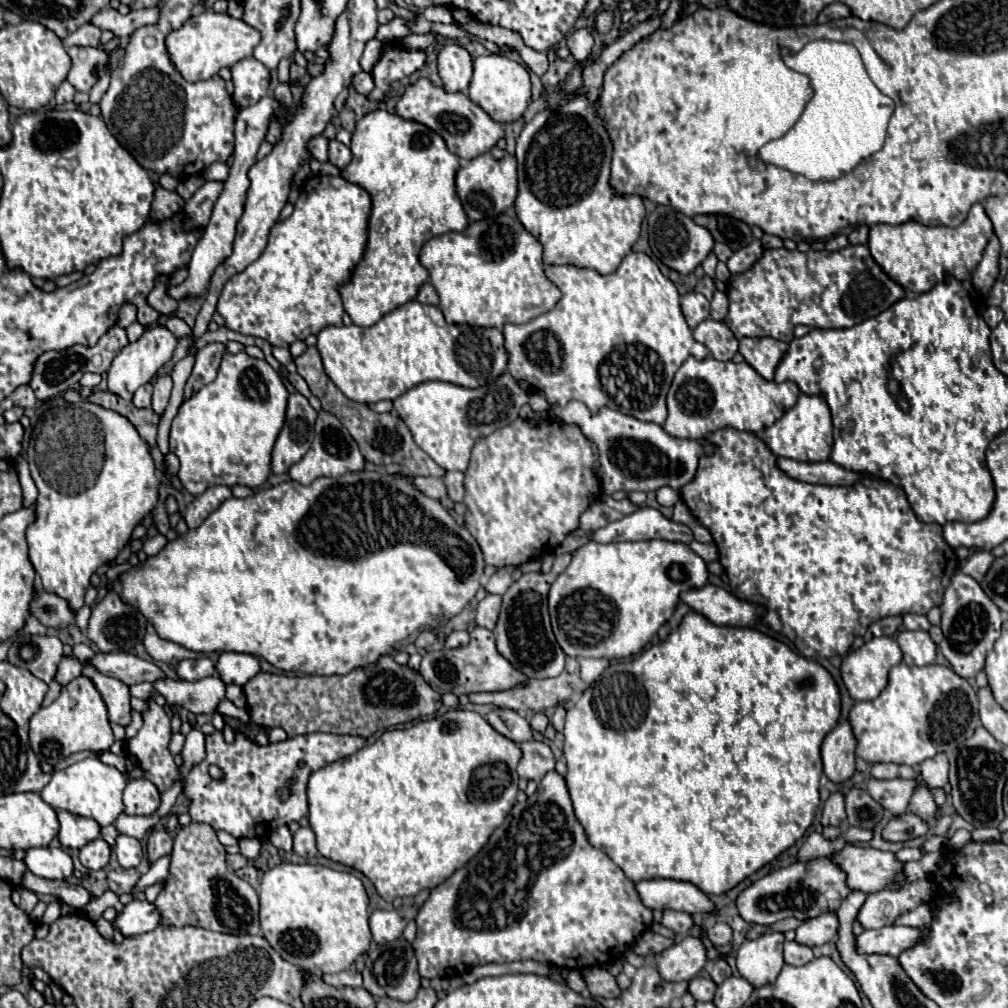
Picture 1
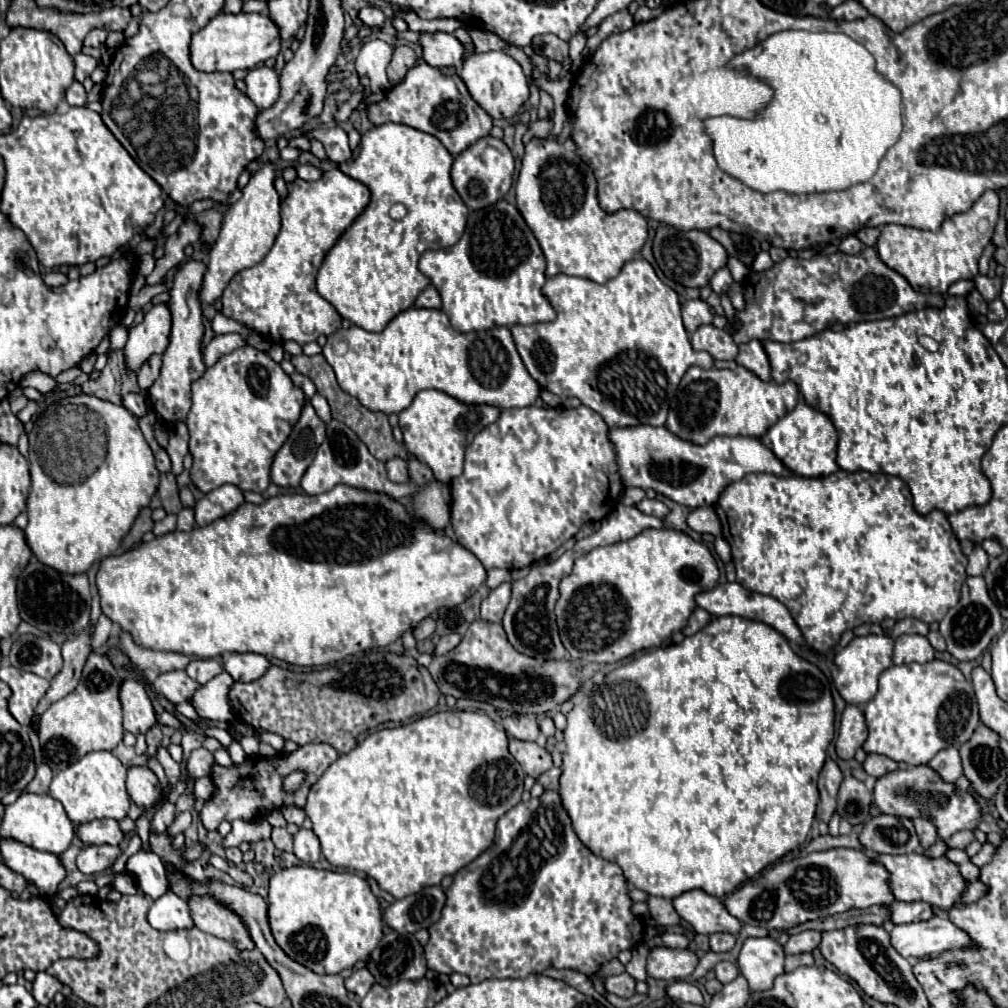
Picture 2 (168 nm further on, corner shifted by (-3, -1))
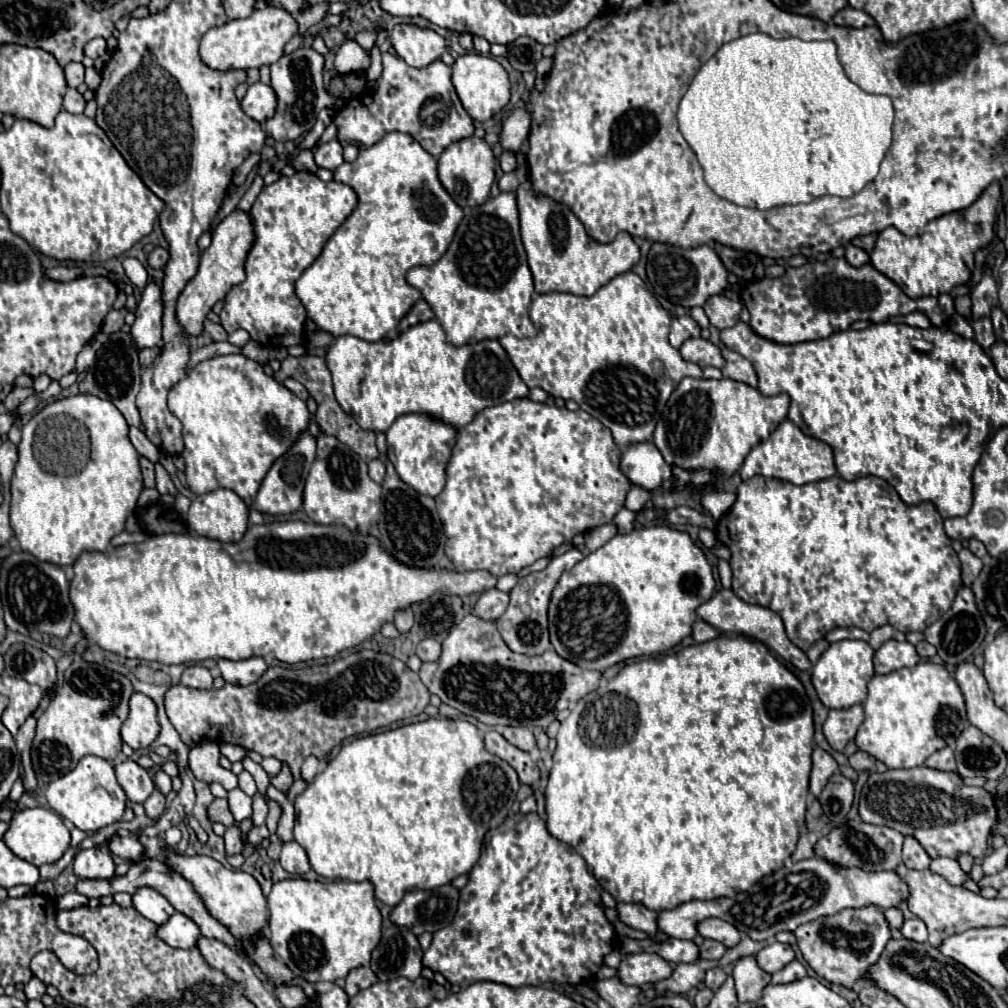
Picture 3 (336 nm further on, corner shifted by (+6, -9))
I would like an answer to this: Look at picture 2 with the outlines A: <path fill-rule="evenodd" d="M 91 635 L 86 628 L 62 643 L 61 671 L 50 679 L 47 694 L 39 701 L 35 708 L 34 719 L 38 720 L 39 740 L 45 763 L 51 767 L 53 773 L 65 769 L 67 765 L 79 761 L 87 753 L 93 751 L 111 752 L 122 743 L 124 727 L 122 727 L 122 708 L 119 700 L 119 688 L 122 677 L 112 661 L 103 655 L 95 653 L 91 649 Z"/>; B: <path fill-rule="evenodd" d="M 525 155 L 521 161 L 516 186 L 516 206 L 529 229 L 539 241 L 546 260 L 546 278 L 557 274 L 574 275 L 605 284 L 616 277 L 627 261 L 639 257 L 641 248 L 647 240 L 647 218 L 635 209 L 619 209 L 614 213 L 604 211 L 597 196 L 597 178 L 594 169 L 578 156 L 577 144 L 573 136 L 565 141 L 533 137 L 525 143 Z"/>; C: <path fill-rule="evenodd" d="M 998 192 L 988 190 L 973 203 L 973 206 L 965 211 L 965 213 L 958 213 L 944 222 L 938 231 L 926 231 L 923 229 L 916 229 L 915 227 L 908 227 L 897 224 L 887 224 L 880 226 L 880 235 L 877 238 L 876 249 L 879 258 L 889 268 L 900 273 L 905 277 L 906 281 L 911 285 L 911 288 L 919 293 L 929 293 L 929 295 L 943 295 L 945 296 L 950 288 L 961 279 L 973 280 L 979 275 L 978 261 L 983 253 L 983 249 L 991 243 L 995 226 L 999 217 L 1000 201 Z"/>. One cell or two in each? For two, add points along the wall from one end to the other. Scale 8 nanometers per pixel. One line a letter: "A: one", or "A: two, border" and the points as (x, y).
A: two, border (92, 651), (86, 658), (80, 679), (72, 691), (59, 700), (55, 700), (37, 719)
B: one
C: one

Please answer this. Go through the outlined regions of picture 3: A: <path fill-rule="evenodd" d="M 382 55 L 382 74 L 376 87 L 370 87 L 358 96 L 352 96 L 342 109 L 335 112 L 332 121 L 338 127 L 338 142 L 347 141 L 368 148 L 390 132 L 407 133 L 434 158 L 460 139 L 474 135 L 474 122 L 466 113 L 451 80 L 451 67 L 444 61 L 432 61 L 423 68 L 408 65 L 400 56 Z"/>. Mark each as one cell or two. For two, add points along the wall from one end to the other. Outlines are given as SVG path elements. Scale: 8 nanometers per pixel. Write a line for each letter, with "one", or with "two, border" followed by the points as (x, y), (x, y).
A: one

